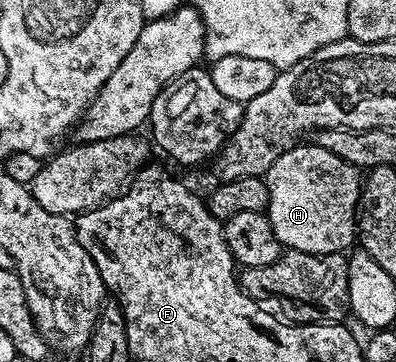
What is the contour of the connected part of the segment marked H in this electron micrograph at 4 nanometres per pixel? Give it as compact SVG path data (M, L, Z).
M298 145L283 152L279 161L275 161L275 165L271 165L271 169L263 176L269 190L267 214L275 229L275 237L279 237L282 248L291 251L306 251L316 255L336 255L348 252L357 239L362 172L355 165L335 157L335 153L327 149L316 145L305 146Z

